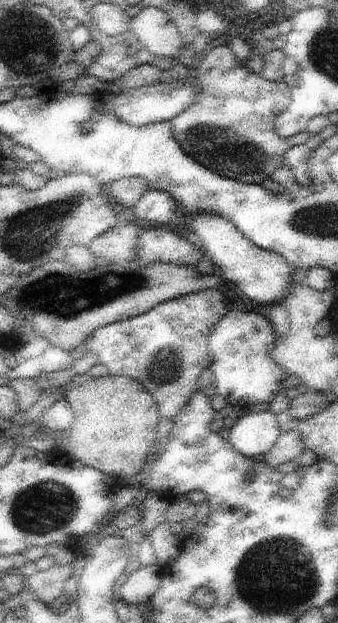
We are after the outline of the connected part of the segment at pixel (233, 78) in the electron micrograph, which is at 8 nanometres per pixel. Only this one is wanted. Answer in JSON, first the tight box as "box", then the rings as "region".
{"box":[119,46,311,184],"region":[[[211,46],[206,58],[195,68],[184,64],[162,71],[152,65],[136,66],[119,79],[124,88],[140,88],[160,82],[196,80],[200,86],[198,98],[182,114],[171,121],[173,134],[178,145],[196,162],[218,172],[220,176],[240,180],[246,184],[261,184],[270,174],[286,165],[286,152],[310,140],[311,134],[303,131],[291,138],[278,135],[275,122],[289,108],[290,86],[284,81],[268,81],[260,73],[251,72],[231,46]]]}

